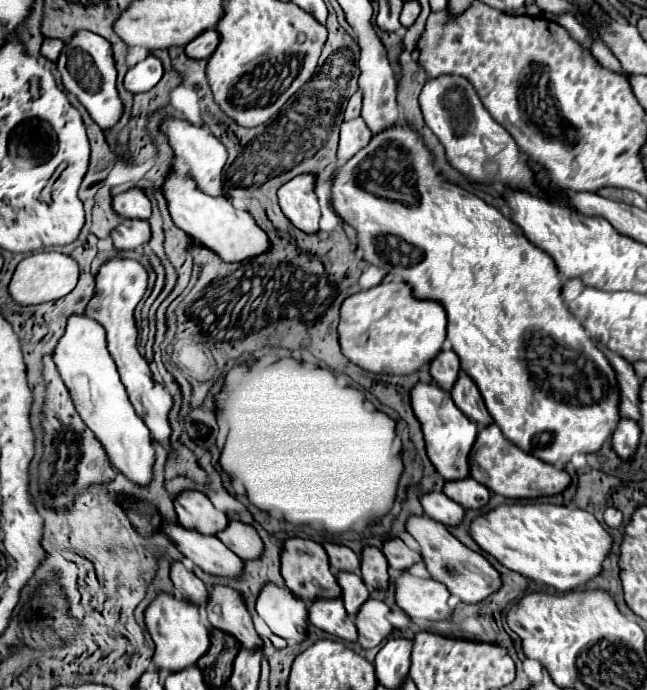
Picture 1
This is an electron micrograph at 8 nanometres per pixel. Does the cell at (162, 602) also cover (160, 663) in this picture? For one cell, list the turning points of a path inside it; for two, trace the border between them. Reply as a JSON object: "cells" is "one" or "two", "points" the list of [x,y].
{"cells":"one","points":[[174,627]]}

